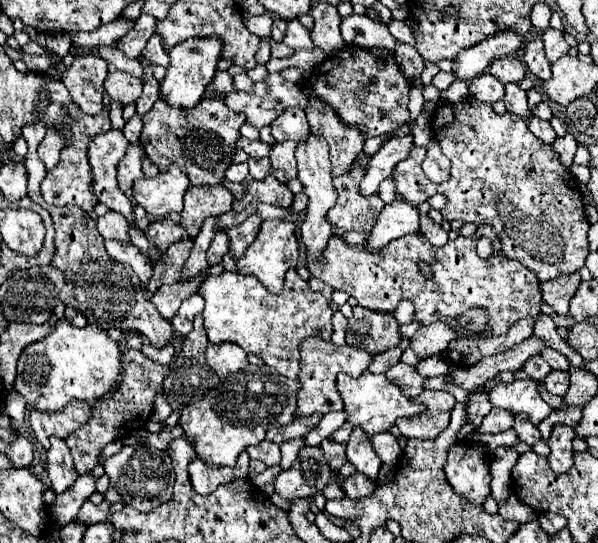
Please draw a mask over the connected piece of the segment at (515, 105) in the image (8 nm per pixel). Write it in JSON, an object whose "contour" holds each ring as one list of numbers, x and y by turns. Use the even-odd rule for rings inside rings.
{"contour":[[516,84,506,86,504,102,506,102,506,110,512,114,518,114,518,116,530,116,532,114,528,108,528,102,526,102,526,92,520,90]]}

